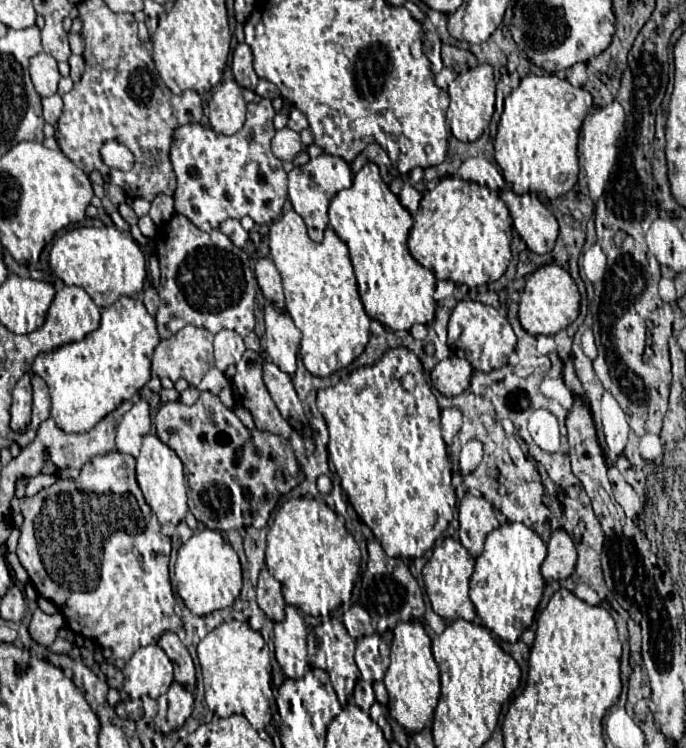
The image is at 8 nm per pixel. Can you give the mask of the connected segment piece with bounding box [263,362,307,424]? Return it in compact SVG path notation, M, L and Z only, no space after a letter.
M265 362L263 364L263 380L265 380L265 386L267 386L273 402L277 404L281 416L283 418L293 418L301 424L307 424L303 406L297 398L297 392L293 388L291 378L285 372L281 372L279 368L275 368L275 364Z

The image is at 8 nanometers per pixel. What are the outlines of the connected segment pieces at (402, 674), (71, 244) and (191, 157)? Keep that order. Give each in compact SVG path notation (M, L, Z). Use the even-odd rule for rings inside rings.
M399 622L393 630L391 664L383 678L389 692L389 712L407 730L419 732L433 720L435 706L439 702L439 668L431 654L431 638L423 622Z
M81 226L65 232L49 252L49 266L67 286L83 288L99 308L111 306L121 296L135 296L147 276L139 244L113 226Z
M263 98L261 102L257 104L251 102L247 106L247 122L233 136L217 134L213 128L201 126L197 122L175 128L173 144L171 144L171 164L177 176L177 188L173 194L175 210L187 216L199 230L211 232L213 228L219 228L219 224L227 218L245 216L249 216L257 224L267 224L281 214L283 204L287 200L287 174L283 170L281 160L271 152L271 140L275 136L273 116L275 110L271 106L271 100Z

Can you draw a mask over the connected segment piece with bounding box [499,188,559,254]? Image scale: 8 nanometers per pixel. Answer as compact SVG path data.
M509 188L499 192L501 200L509 206L513 226L525 240L527 248L535 254L547 254L555 246L559 226L555 216L539 202L535 194L515 194Z

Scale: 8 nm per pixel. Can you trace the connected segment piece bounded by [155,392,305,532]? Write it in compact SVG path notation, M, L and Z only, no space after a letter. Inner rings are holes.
M203 392L193 406L167 402L155 416L157 436L181 458L189 482L189 510L207 528L227 532L237 528L235 520L235 484L239 486L241 526L263 528L279 498L299 486L305 478L291 444L281 436L249 430L233 410L223 406L219 396Z

